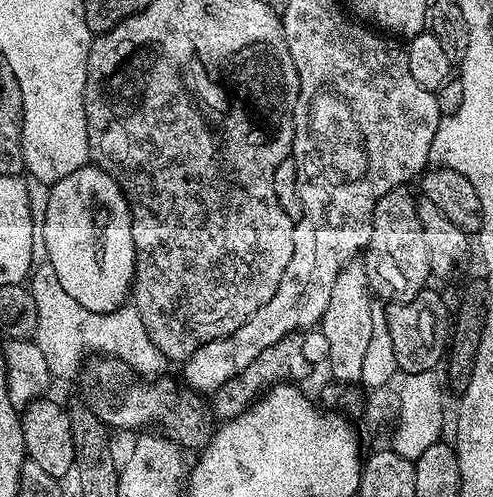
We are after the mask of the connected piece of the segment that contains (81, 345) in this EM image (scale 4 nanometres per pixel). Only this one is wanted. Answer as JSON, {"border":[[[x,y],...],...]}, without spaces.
{"border":[[[48,264],[38,265],[32,271],[27,285],[31,296],[35,296],[35,341],[39,352],[43,352],[43,360],[47,360],[47,368],[54,379],[71,377],[80,368],[88,350],[102,350],[105,353],[102,355],[120,360],[134,375],[145,380],[153,380],[166,373],[167,359],[159,352],[159,348],[155,348],[136,306],[126,304],[106,314],[91,312],[75,304],[75,300],[71,300],[71,296],[63,292],[63,284],[59,284],[55,268]]]}

